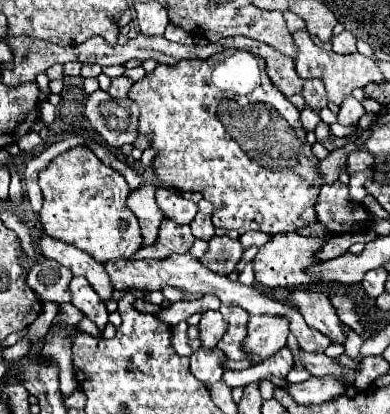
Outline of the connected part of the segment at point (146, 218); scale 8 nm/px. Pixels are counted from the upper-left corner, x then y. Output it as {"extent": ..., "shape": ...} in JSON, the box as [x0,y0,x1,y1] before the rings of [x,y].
{"extent":[127,185,163,247],"shape":[[[143,185],[141,189],[129,193],[127,207],[133,211],[133,215],[139,219],[141,235],[143,235],[143,247],[155,243],[159,225],[163,221],[163,211],[155,203],[155,185]]]}

